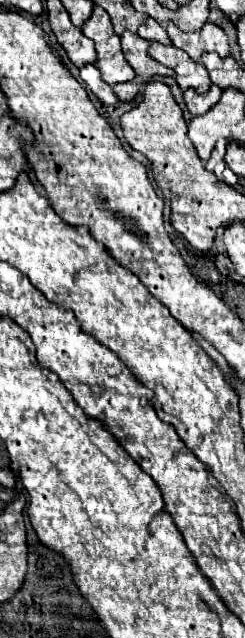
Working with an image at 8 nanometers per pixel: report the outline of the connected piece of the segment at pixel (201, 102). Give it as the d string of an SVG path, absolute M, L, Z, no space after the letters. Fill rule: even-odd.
M212 85L206 95L200 95L200 93L192 91L192 89L188 89L188 91L184 93L184 101L186 101L188 111L190 111L192 115L204 115L204 113L220 99L220 95L222 95L222 89L216 87L216 85Z

